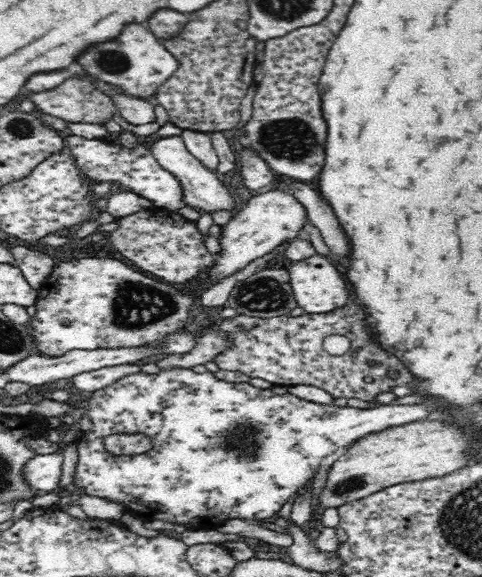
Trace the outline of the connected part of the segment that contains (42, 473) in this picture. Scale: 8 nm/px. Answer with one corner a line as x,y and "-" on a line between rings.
64,450
52,454
34,455
23,466
23,480
33,490
53,492
58,488
62,474

